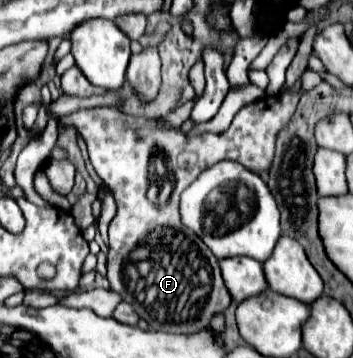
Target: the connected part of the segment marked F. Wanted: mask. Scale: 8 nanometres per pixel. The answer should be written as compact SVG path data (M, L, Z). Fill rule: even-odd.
M283 94L283 96L269 96L269 98L259 98L257 102L245 104L233 118L231 126L221 132L201 132L195 136L189 136L181 128L171 128L163 118L159 120L149 120L143 116L133 116L125 114L117 108L91 108L91 110L77 110L69 116L63 118L65 126L75 128L89 150L91 164L95 166L95 172L99 178L109 186L113 192L113 198L117 202L117 214L109 224L109 262L107 262L107 280L111 284L111 290L117 292L127 304L133 306L133 310L143 318L151 330L163 330L163 332L177 332L177 334L189 334L191 330L203 330L203 326L209 326L211 316L215 312L223 312L229 302L231 294L221 278L219 270L219 260L213 256L211 250L207 250L207 244L197 238L197 242L191 242L185 234L181 236L175 224L181 224L179 216L179 196L181 192L207 168L221 160L233 160L247 170L255 174L263 174L271 170L271 162L275 156L275 140L277 134L291 122L295 110L297 110L299 94ZM155 148L161 148L167 154L167 166L175 170L173 174L173 192L167 202L167 206L157 206L147 200L145 192L149 186L149 156Z

